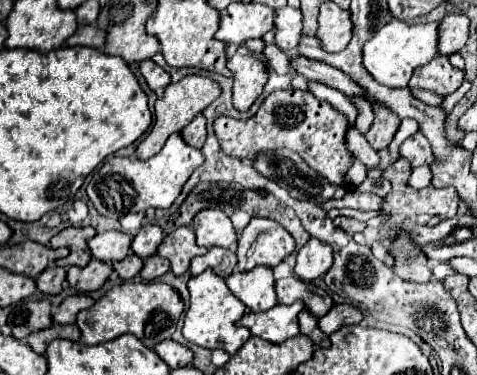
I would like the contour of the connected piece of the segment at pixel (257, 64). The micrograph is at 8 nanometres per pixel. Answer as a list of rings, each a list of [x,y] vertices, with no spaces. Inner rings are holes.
[[[241,45],[233,57],[227,59],[227,67],[233,71],[233,107],[247,111],[261,95],[263,85],[269,79],[269,65],[263,61],[263,53],[249,51]]]

